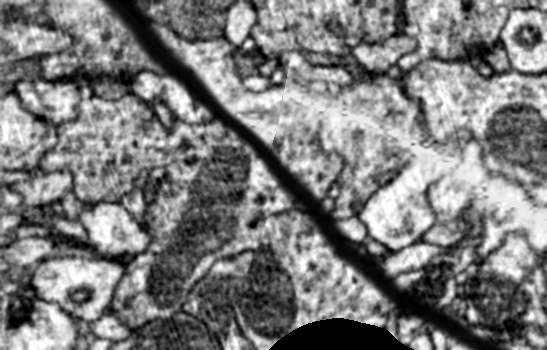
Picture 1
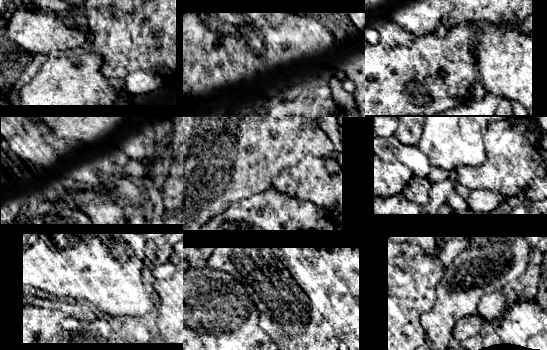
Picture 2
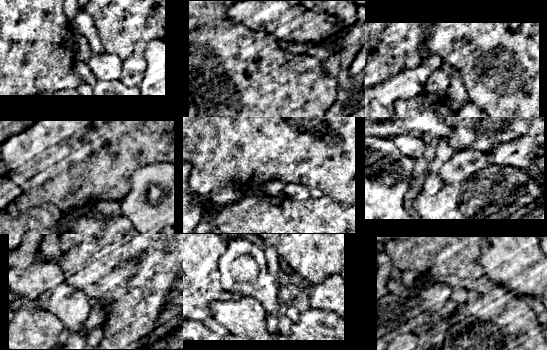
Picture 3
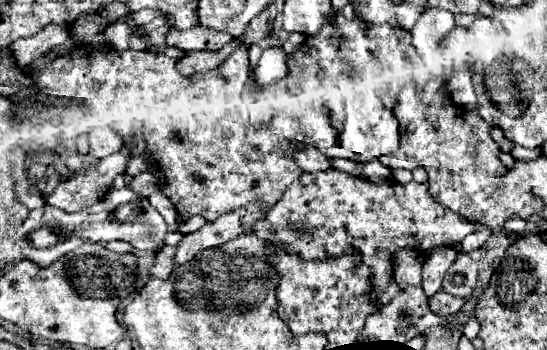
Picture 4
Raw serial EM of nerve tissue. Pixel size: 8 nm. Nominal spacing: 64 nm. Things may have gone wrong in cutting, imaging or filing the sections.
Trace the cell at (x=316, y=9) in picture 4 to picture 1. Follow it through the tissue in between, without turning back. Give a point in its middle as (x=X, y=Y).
(x=375, y=58)

